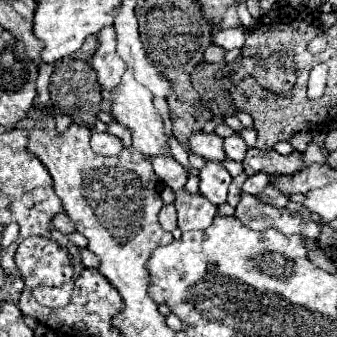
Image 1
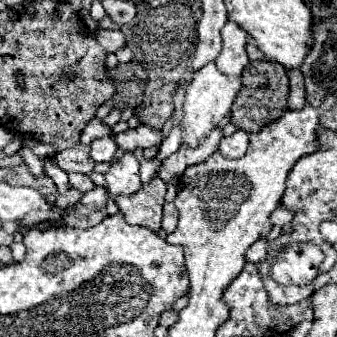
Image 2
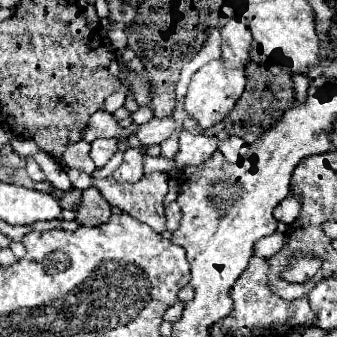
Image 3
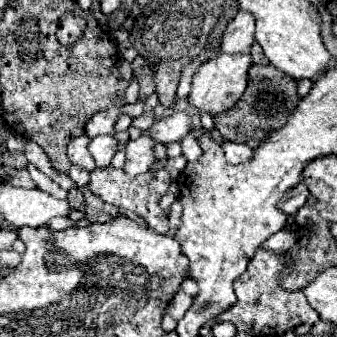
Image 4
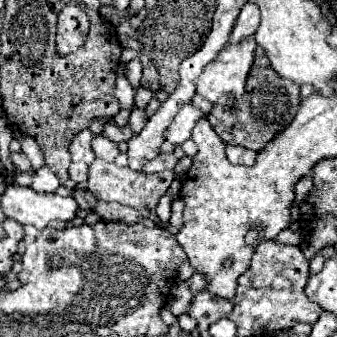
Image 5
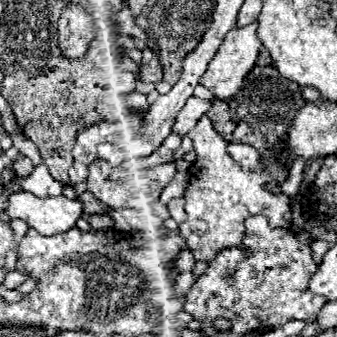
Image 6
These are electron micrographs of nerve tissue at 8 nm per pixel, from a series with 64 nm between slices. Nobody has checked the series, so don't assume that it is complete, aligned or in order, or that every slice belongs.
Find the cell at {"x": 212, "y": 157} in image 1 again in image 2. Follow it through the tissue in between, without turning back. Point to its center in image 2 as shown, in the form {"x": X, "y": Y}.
{"x": 133, "y": 140}

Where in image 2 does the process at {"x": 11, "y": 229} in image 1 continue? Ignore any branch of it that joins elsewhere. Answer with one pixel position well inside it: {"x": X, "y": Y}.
{"x": 333, "y": 232}

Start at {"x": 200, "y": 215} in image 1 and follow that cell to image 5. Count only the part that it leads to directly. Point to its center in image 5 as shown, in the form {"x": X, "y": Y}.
{"x": 107, "y": 181}

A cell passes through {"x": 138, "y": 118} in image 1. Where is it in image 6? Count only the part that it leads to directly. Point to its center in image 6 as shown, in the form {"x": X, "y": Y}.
{"x": 225, "y": 76}

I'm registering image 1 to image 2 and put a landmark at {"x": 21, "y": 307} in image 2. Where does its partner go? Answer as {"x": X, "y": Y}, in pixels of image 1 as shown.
{"x": 315, "y": 307}

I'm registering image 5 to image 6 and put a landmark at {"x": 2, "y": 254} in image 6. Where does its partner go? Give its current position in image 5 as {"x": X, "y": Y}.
{"x": 1, "y": 250}

